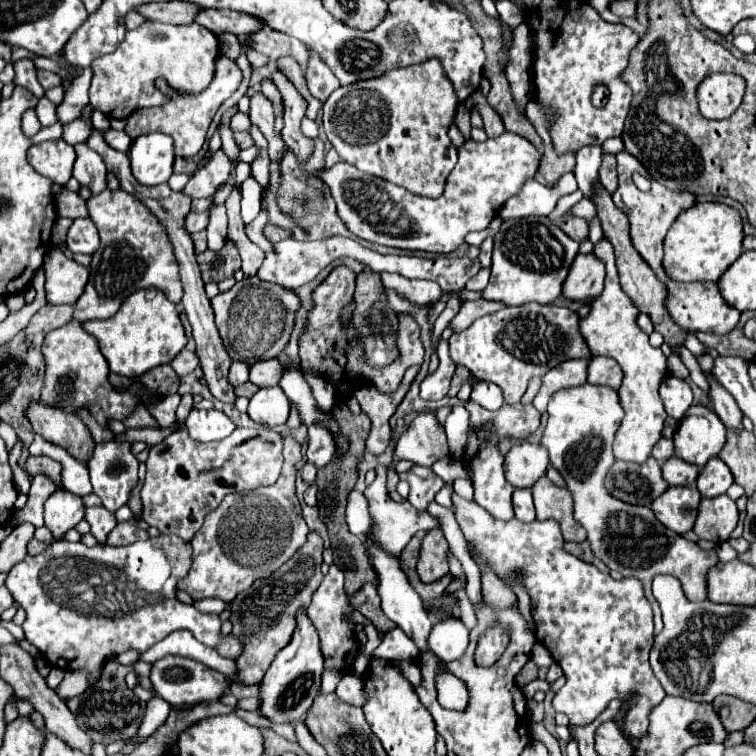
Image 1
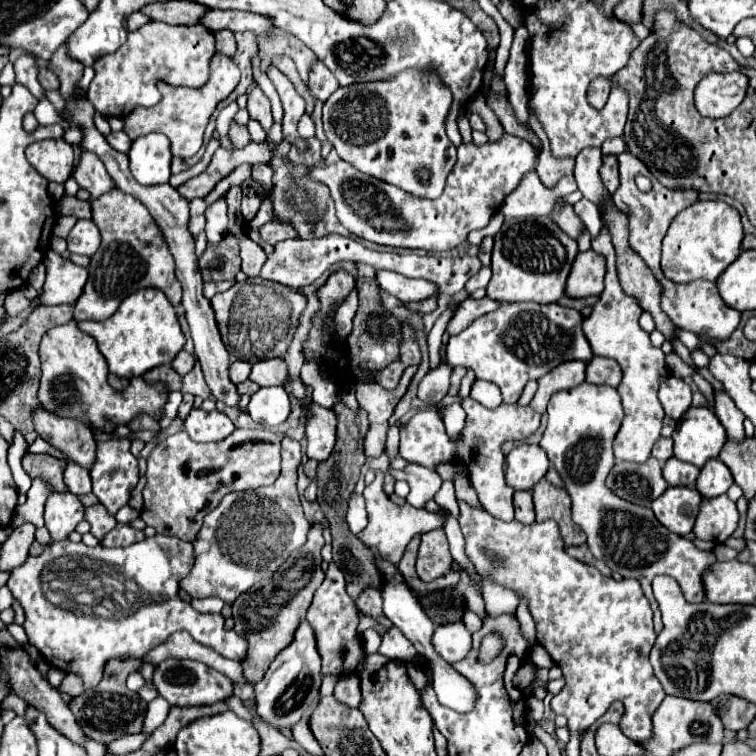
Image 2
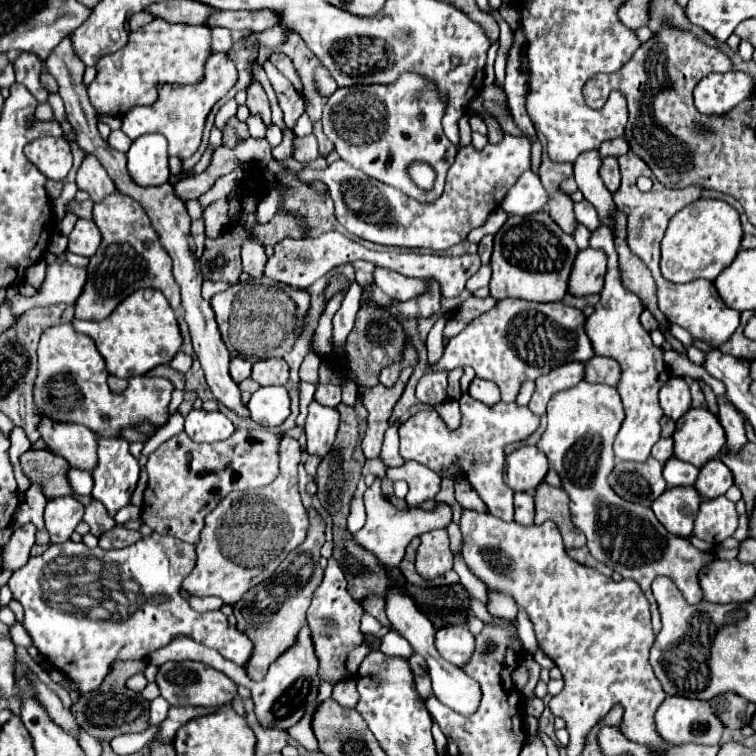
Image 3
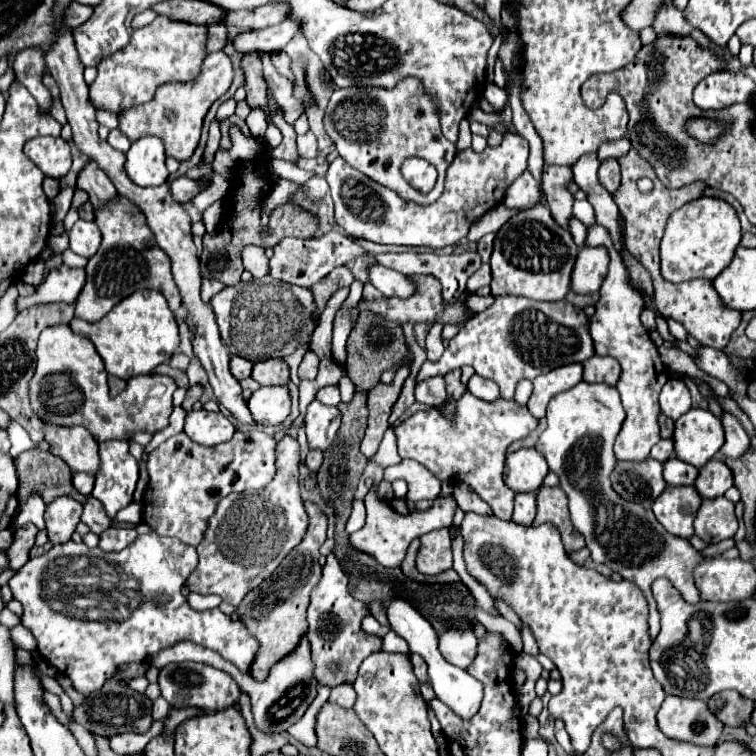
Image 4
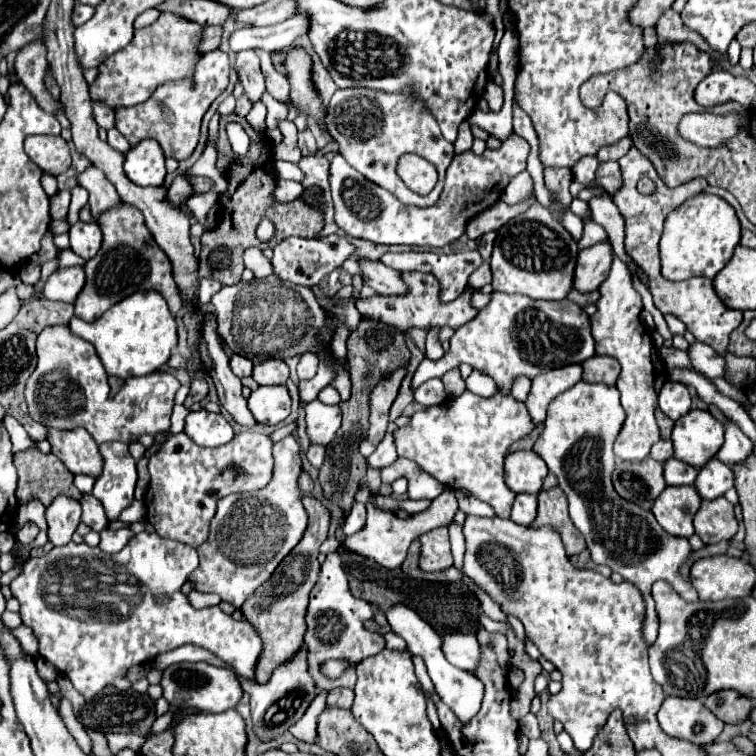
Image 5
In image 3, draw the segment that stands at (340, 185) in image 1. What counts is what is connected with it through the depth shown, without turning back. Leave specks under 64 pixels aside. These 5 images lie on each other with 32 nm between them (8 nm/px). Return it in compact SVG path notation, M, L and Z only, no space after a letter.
M504 134L500 144L486 144L480 152L472 146L458 148L458 156L448 170L444 194L432 204L420 204L402 192L396 192L396 188L388 188L386 184L364 176L364 172L352 168L344 160L332 162L326 170L304 169L297 173L297 178L305 183L324 180L336 206L336 220L358 238L384 246L446 250L466 240L472 228L484 224L486 216L500 206L508 188L528 168L530 142L524 136Z

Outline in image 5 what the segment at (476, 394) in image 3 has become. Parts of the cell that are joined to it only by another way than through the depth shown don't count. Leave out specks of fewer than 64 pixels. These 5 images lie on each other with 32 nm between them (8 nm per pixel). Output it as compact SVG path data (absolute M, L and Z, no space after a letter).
M472 370L472 374L466 378L466 388L478 396L492 396L492 392L496 392L496 382L484 372Z

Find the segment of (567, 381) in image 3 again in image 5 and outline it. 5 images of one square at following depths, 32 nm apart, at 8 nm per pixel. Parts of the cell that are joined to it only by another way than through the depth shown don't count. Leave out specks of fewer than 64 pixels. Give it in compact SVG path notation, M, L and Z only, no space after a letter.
M580 364L556 368L552 372L546 372L546 374L532 378L532 388L530 388L530 394L526 398L526 408L530 412L534 426L540 426L544 422L548 404L558 394L562 394L564 390L568 390L570 386L580 382L580 378L582 378L582 366Z

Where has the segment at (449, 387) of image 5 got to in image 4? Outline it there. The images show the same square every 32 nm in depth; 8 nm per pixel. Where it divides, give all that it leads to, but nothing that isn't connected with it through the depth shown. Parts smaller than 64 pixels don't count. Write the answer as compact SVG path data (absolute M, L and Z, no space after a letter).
M452 370L452 372L448 372L448 374L444 376L444 380L446 380L448 396L450 396L452 400L458 400L458 398L466 392L466 386L464 386L462 380L460 380L460 370Z

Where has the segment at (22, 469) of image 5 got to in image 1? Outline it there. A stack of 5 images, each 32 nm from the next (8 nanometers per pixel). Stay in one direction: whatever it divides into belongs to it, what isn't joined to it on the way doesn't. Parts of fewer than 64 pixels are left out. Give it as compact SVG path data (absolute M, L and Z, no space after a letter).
M28 456L26 464L24 464L26 472L30 476L36 476L36 474L44 474L48 476L58 488L62 488L62 464L48 458L48 456Z

